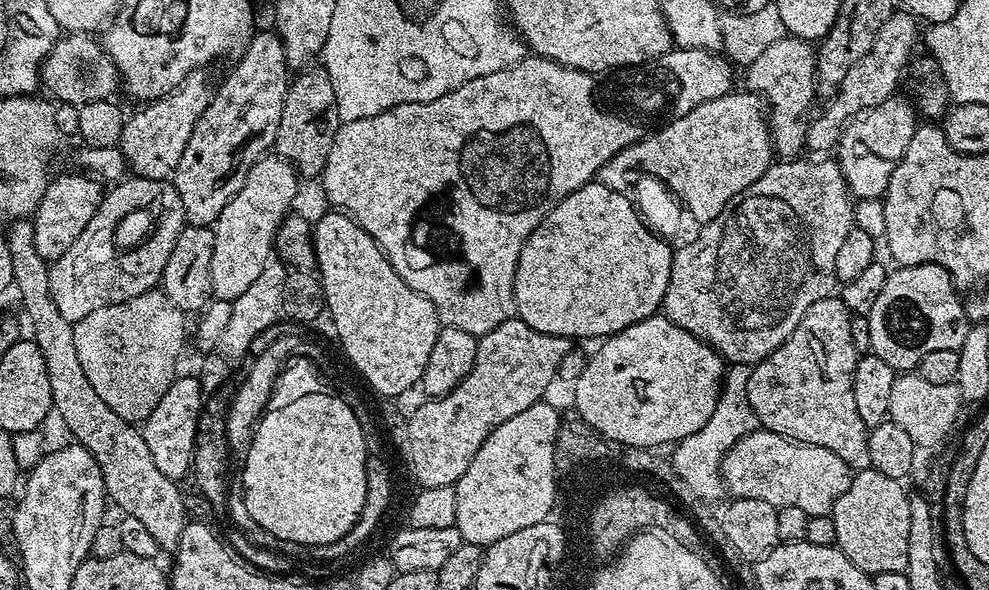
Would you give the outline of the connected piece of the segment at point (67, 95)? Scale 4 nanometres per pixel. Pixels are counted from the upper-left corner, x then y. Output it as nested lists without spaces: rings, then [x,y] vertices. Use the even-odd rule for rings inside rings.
[[[64,34],[57,39],[40,66],[40,84],[48,87],[47,95],[53,101],[77,106],[113,99],[117,95],[116,88],[118,92],[121,87],[120,74],[105,52],[103,43],[88,34]]]

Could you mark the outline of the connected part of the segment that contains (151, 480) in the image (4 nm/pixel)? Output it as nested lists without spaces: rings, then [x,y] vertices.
[[[31,219],[13,220],[6,229],[6,239],[14,265],[14,288],[15,291],[20,291],[20,300],[24,303],[28,324],[32,327],[31,339],[36,341],[38,350],[42,350],[42,358],[46,358],[46,376],[50,378],[50,394],[55,415],[60,415],[61,422],[68,427],[68,432],[72,435],[69,437],[83,446],[98,462],[107,499],[111,503],[113,500],[121,508],[119,511],[123,515],[138,518],[138,522],[145,524],[147,532],[165,553],[175,553],[182,538],[182,530],[190,522],[188,508],[184,505],[184,496],[180,493],[181,485],[175,480],[166,478],[166,474],[162,474],[158,466],[154,466],[154,457],[150,455],[150,450],[146,447],[143,431],[135,423],[123,420],[118,413],[110,410],[110,406],[106,406],[106,402],[98,398],[98,390],[90,386],[90,378],[86,378],[86,370],[82,370],[82,362],[78,362],[78,350],[74,350],[73,321],[62,318],[62,314],[58,314],[58,306],[54,306],[54,300],[50,294],[50,274],[48,273],[50,264],[42,258],[42,254],[38,254],[34,246],[34,226]]]

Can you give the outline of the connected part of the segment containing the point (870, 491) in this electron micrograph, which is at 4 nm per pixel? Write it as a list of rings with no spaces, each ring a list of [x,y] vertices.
[[[870,467],[857,471],[846,494],[834,502],[830,515],[836,531],[835,547],[844,552],[846,558],[850,558],[850,562],[854,562],[854,566],[863,572],[875,574],[886,570],[904,571],[910,535],[910,496],[904,493],[904,487],[901,481],[886,478],[886,474],[878,474]]]

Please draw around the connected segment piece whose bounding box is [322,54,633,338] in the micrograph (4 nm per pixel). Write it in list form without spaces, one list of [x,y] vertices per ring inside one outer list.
[[[529,55],[512,68],[503,68],[494,74],[486,74],[482,78],[474,78],[458,90],[450,90],[442,98],[434,98],[430,102],[410,102],[402,106],[394,106],[382,114],[374,114],[370,118],[343,121],[334,134],[334,146],[330,146],[330,158],[326,158],[324,175],[324,196],[333,209],[346,213],[356,221],[370,238],[384,252],[384,257],[391,262],[393,270],[407,282],[418,294],[422,294],[436,307],[441,325],[446,328],[466,330],[466,334],[477,338],[485,336],[494,326],[502,326],[502,322],[513,319],[516,310],[514,298],[514,274],[518,270],[518,258],[522,254],[522,246],[526,246],[526,238],[538,227],[574,190],[593,183],[599,177],[602,166],[614,158],[626,146],[630,146],[633,137],[626,126],[613,111],[607,107],[599,108],[592,94],[593,77],[576,68],[568,68],[556,60],[546,60],[543,56]]]

